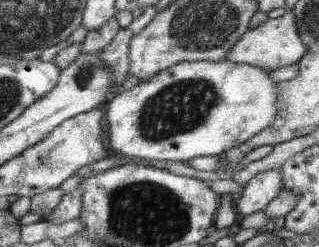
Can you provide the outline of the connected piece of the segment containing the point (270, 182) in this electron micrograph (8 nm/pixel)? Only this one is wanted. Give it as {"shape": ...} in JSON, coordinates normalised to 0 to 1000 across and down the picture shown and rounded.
{"shape":[[[868,672],[834,696],[812,696],[781,729],[759,769],[759,794],[737,810],[737,850],[749,866],[768,879],[824,850],[856,802],[878,789],[887,757],[875,680],[878,672]]]}

